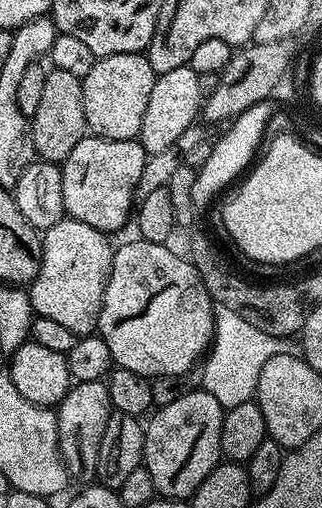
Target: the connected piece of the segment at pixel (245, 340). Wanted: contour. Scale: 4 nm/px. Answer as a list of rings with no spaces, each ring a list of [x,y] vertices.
[[[215,304],[214,338],[200,370],[201,389],[208,392],[224,410],[253,400],[257,395],[260,370],[264,368],[268,359],[275,357],[276,354],[302,357],[301,339],[264,334],[247,319],[241,318],[238,311],[231,310],[223,304]]]

